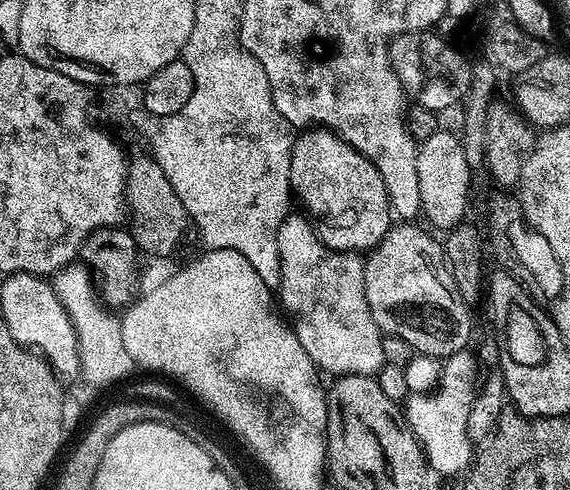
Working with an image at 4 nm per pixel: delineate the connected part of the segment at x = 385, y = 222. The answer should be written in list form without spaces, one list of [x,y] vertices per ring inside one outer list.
[[[308,127],[301,133],[304,134],[301,137],[299,134],[292,143],[290,179],[293,194],[309,209],[307,212],[313,218],[321,217],[336,232],[337,246],[351,247],[356,251],[375,249],[394,221],[394,210],[388,199],[386,183],[382,183],[382,175],[374,167],[372,160],[345,140],[339,132],[328,127]]]

